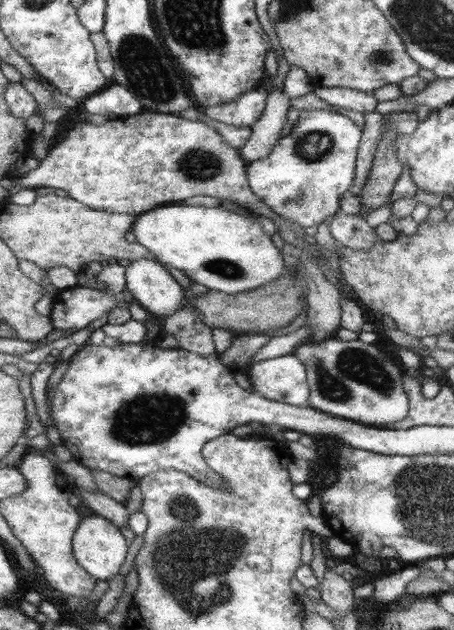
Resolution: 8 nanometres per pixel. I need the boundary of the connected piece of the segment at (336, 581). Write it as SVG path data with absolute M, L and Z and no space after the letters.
M325 569L321 582L318 584L320 599L337 612L351 611L354 606L353 585L344 575L337 575L331 569Z

